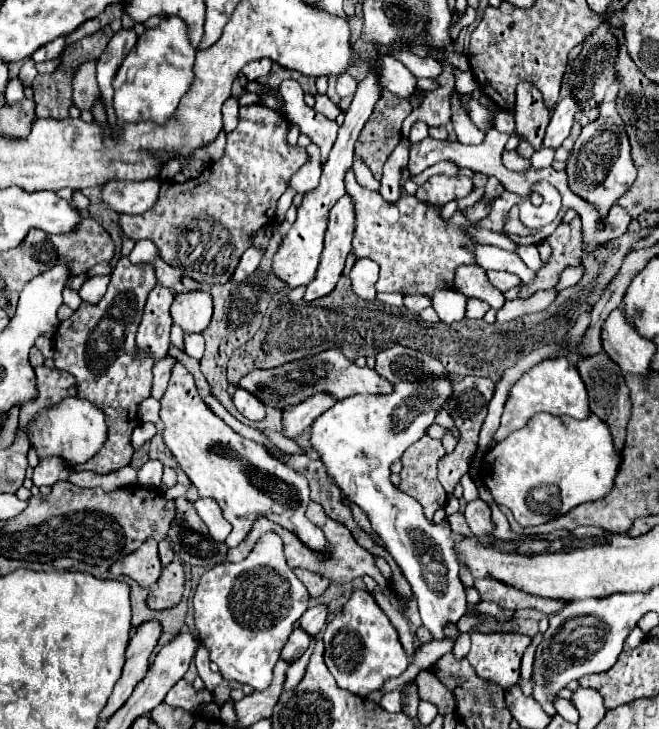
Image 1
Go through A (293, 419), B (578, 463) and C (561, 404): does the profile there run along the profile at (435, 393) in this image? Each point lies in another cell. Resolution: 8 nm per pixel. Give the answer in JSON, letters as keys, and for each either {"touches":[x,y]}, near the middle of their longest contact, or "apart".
{"A":{"touches":[322,412]},"B":"apart","C":"apart"}

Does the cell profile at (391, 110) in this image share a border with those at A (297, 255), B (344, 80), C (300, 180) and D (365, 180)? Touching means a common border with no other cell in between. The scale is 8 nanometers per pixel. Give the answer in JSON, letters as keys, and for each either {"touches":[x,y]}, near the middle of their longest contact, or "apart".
{"A":{"touches":[366,120]},"B":"apart","C":"apart","D":{"touches":[367,167]}}

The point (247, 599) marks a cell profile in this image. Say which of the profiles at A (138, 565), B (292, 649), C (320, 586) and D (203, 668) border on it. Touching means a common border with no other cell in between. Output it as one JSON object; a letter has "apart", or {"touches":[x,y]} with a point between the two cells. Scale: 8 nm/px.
{"A":"apart","B":{"touches":[286,640]},"C":{"touches":[302,582]},"D":{"touches":[207,650]}}

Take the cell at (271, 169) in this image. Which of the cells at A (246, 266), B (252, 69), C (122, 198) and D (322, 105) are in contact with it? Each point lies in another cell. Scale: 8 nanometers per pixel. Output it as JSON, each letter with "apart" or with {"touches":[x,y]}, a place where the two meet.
{"A":{"touches":[238,262]},"B":"apart","C":{"touches":[148,208]},"D":"apart"}

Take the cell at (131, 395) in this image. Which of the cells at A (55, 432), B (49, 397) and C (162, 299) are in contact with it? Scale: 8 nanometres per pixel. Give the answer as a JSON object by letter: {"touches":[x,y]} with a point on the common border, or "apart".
{"A":{"touches":[106,425]},"B":{"touches":[72,375]},"C":{"touches":[138,326]}}

